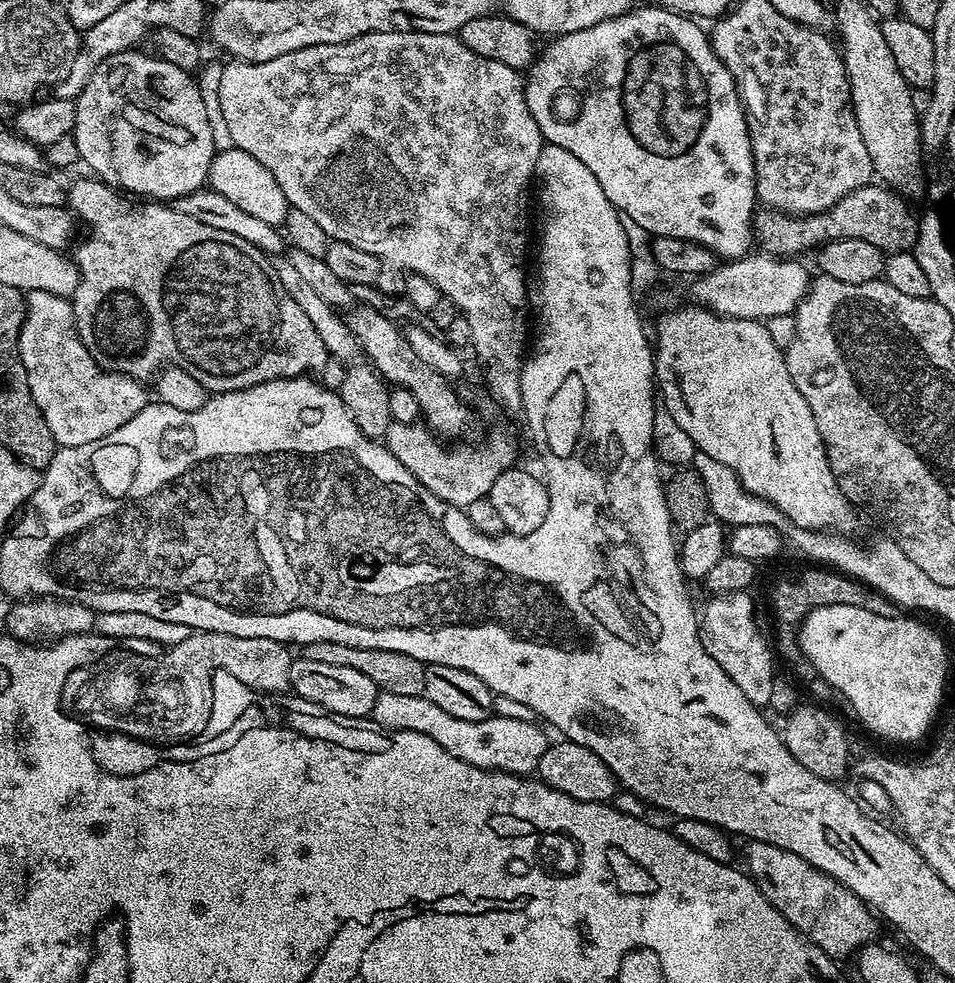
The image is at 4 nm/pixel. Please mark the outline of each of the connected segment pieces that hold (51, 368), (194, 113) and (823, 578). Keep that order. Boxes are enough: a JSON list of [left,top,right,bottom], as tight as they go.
[[20,292,150,446],[71,50,218,202],[772,566,898,660]]

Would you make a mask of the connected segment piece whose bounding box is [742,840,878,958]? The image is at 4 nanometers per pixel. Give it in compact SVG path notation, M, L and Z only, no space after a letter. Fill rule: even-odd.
M748 840L744 848L743 871L756 883L758 890L811 944L817 944L826 955L833 958L851 957L866 944L877 939L878 917L858 894L830 874L810 866L806 858L766 842Z

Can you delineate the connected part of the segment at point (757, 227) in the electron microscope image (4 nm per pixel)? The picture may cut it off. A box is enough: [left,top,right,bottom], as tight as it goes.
[752,182,917,258]

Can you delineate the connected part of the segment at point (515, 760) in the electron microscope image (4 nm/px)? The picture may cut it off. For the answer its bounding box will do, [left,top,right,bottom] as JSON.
[371,691,550,776]

